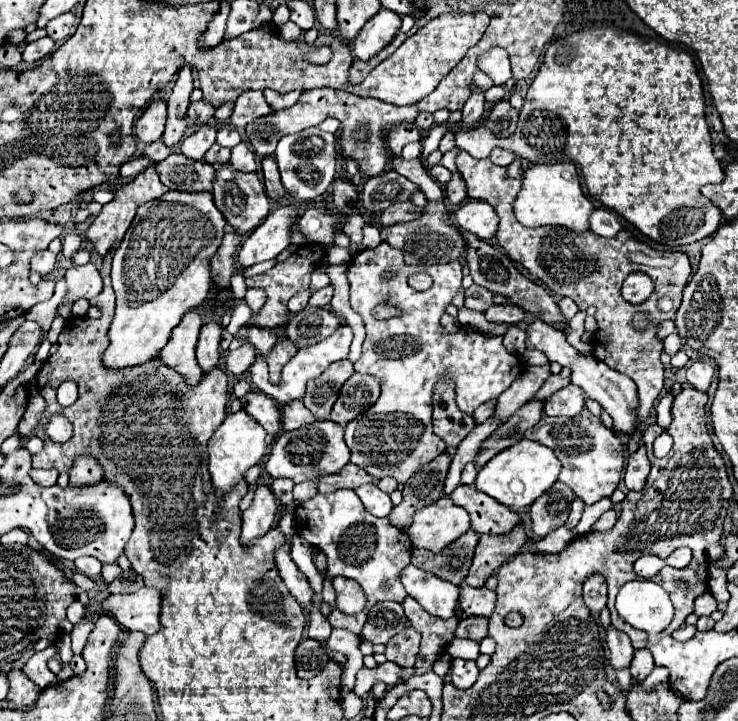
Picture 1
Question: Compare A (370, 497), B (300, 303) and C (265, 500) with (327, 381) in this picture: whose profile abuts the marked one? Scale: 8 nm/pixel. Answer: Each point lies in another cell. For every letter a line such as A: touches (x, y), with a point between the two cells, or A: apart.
A: apart
B: apart
C: apart

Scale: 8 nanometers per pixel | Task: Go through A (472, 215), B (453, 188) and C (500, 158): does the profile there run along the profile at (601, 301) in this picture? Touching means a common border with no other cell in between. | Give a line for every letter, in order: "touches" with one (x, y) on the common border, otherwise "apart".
A: touches (494, 210)
B: touches (464, 182)
C: touches (496, 164)

